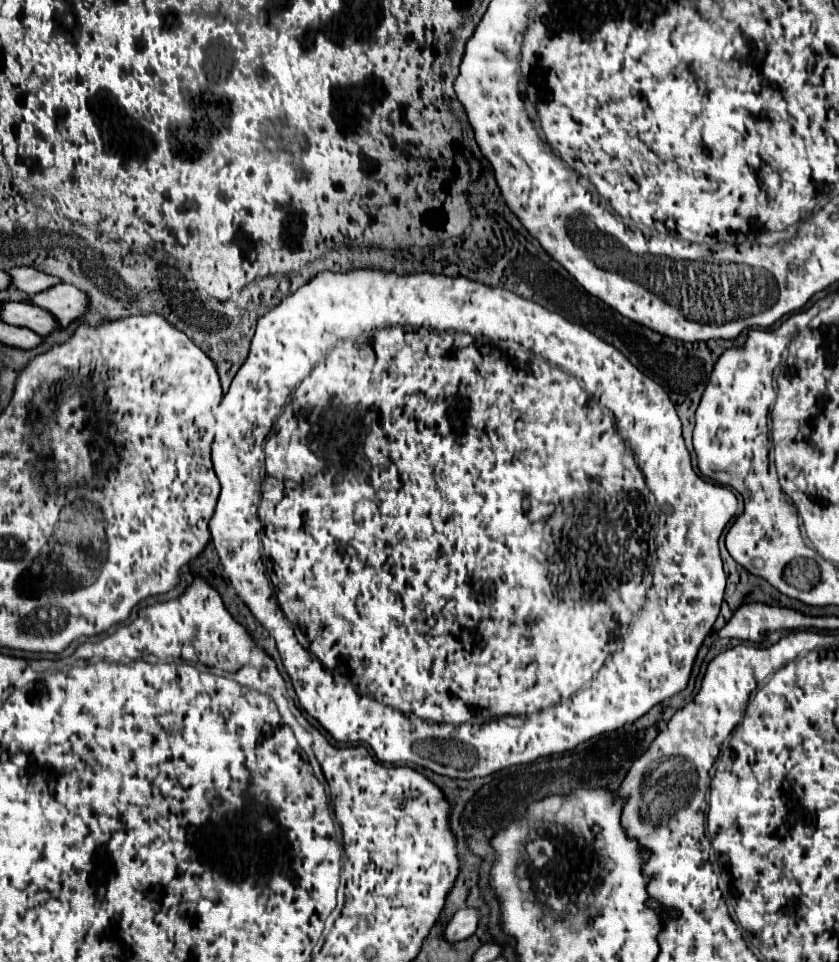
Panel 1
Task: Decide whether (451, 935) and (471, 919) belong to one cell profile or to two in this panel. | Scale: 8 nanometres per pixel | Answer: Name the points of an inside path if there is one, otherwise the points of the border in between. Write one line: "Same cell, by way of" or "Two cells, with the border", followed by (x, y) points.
Same cell, by way of (455, 925)

